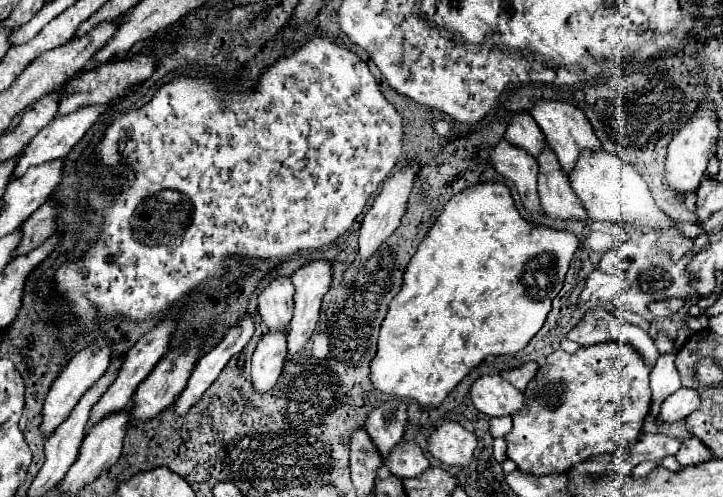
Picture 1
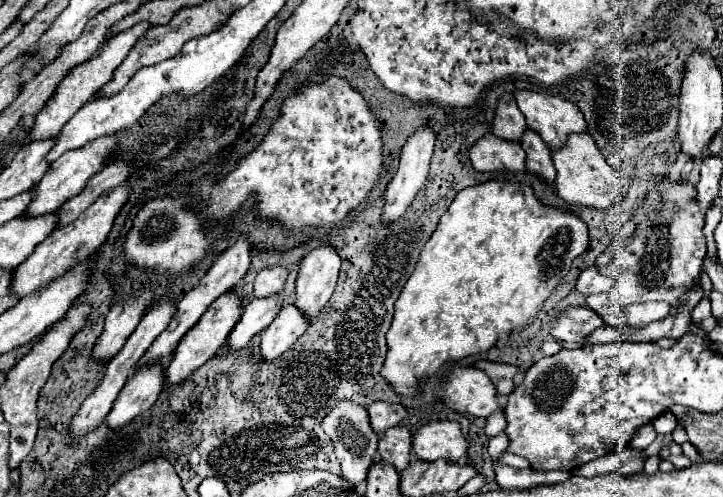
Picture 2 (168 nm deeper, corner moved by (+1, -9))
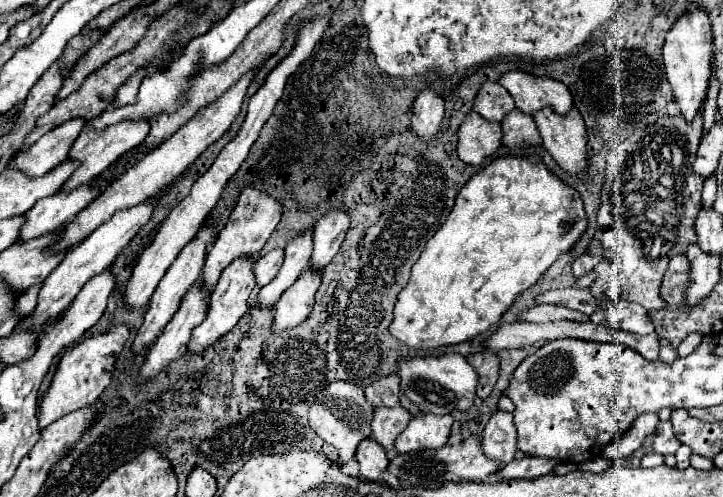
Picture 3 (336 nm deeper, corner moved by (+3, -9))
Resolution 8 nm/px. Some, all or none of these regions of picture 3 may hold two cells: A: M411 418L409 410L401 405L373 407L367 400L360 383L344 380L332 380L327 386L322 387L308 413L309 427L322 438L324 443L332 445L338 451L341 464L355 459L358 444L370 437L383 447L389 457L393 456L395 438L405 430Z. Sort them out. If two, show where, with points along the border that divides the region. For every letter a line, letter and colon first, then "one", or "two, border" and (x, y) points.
A: two, border (374, 407), (373, 416), (370, 421), (372, 436)

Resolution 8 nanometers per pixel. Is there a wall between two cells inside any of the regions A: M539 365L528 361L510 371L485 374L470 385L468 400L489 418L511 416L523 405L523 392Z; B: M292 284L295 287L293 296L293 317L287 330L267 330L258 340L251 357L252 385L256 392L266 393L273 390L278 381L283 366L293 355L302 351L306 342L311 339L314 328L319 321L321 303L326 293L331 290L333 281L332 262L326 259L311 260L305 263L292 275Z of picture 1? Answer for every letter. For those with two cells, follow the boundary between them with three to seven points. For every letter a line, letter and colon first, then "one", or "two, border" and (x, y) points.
A: two, border (499, 373), (507, 382), (522, 392)
B: two, border (287, 330), (286, 345), (287, 360)

